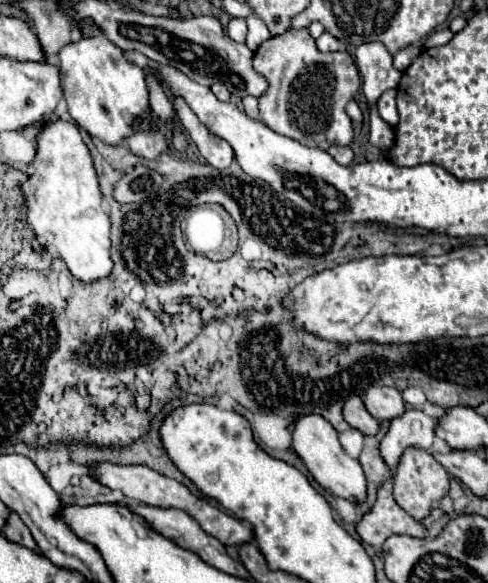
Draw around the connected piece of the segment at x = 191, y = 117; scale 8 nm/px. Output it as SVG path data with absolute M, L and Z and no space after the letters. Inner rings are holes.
M174 97L174 107L178 111L182 125L186 127L190 139L198 145L198 151L206 159L206 163L216 169L230 167L230 163L234 161L232 147L224 139L210 133L208 127L192 113L192 109L188 109L188 105L184 105L184 101L180 101L180 97Z

